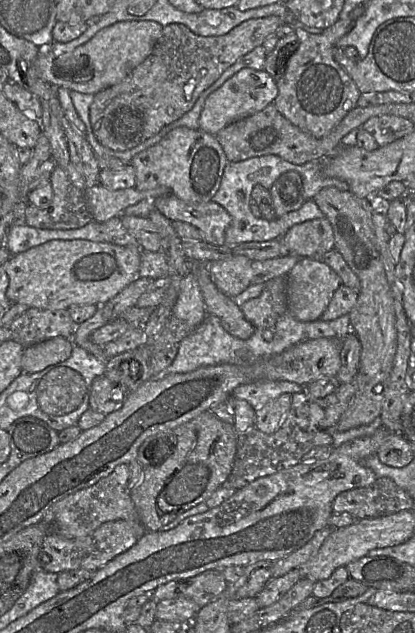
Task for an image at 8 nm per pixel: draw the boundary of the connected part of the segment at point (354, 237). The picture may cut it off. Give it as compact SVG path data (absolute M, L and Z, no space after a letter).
M326 187L315 195L313 201L333 227L335 248L344 256L361 281L359 298L351 311L351 331L357 335L362 346L358 389L350 406L336 425L337 430L341 432L368 425L381 415L397 350L394 296L377 245L372 221L375 210L370 200L359 197L350 190L341 191L335 187Z

